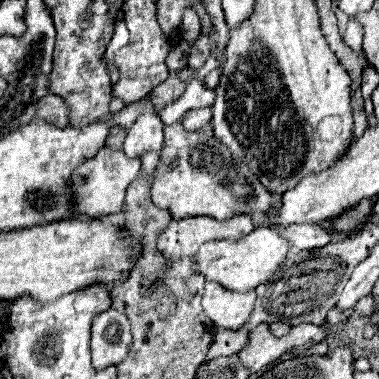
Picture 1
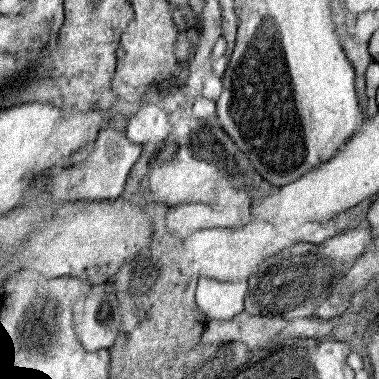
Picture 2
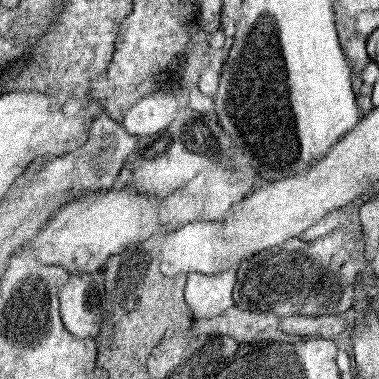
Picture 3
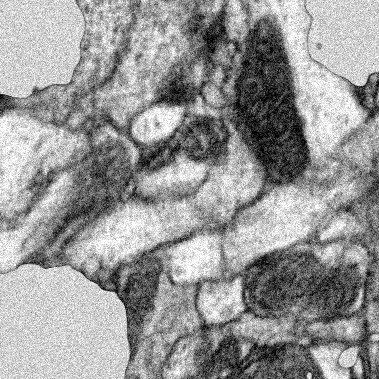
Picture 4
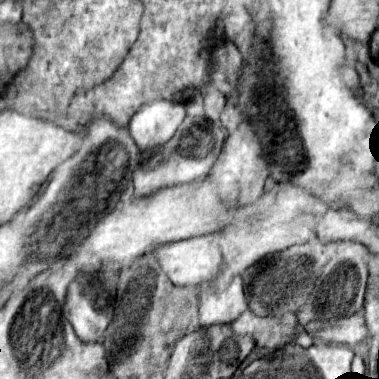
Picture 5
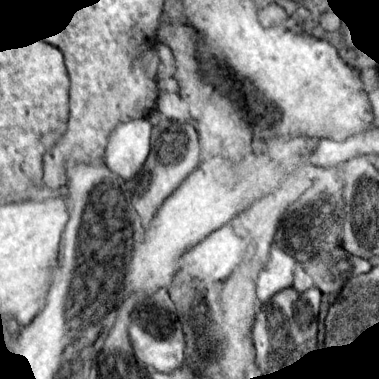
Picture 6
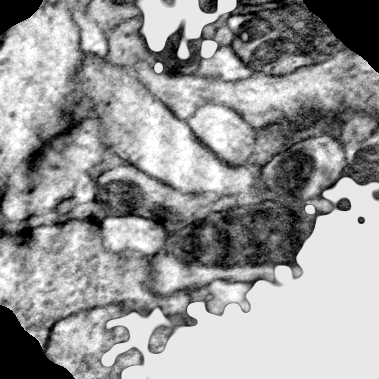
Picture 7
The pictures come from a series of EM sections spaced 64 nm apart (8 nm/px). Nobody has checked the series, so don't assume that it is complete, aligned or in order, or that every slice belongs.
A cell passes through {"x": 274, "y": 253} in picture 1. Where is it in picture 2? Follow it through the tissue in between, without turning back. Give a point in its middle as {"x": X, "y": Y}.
{"x": 225, "y": 254}

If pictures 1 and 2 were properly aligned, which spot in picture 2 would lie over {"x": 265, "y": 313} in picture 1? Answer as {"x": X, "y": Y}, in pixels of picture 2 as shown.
{"x": 258, "y": 305}

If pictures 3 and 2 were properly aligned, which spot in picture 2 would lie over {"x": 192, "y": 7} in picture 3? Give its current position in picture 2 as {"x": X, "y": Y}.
{"x": 193, "y": 14}

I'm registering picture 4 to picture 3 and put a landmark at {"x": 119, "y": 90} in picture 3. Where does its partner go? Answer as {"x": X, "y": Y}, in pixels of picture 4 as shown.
{"x": 123, "y": 100}

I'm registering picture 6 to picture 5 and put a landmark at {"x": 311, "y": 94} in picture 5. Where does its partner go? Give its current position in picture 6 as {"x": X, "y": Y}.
{"x": 250, "y": 47}

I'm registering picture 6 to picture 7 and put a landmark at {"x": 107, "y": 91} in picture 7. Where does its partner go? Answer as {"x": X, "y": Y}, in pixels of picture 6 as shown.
{"x": 275, "y": 155}

